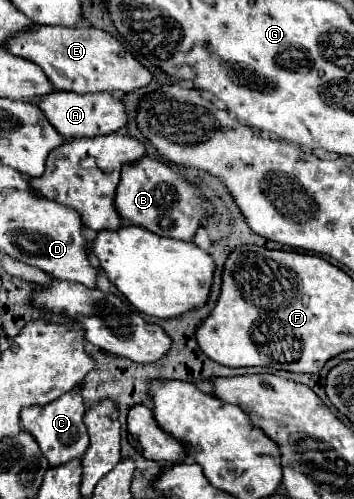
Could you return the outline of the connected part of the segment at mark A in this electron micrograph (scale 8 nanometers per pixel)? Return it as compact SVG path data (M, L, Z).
M52 91L40 99L36 105L44 113L44 117L52 123L52 127L62 137L94 137L94 135L108 135L116 129L126 125L126 113L120 99L114 99L110 93L68 93L68 91Z

